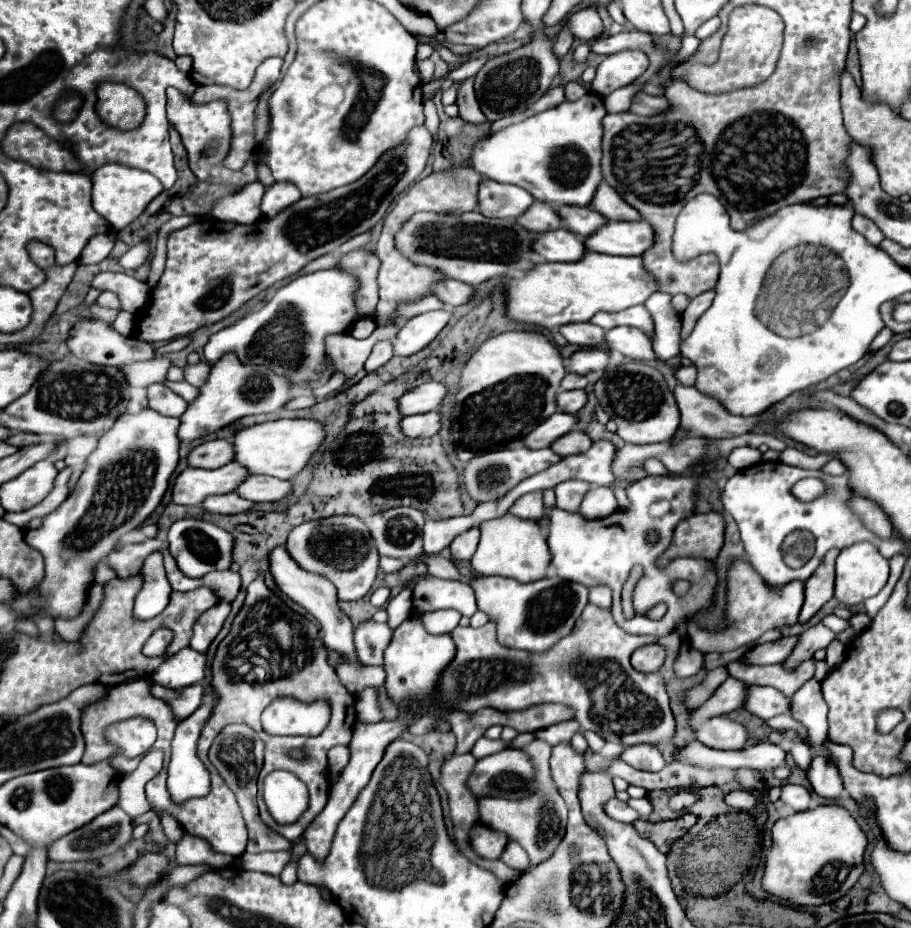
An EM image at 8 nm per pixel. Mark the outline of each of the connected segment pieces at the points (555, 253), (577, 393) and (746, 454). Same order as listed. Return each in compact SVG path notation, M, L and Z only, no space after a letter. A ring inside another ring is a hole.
M560 228L544 234L536 234L536 242L532 242L532 250L546 258L548 262L576 262L586 252L584 240L580 236Z
M570 390L570 392L560 392L558 398L558 410L560 412L570 412L576 414L584 404L586 404L586 392L584 390Z
M736 448L732 450L732 454L728 454L728 464L732 464L738 470L744 470L756 462L760 462L758 448Z

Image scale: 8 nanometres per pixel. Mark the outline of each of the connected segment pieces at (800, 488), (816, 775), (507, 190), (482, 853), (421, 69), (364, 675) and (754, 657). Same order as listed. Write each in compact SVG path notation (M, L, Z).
M804 478L804 480L800 480L800 482L792 488L794 496L800 498L800 500L814 500L814 498L820 496L824 490L826 490L826 486L824 486L818 478Z
M814 758L808 770L808 780L820 798L830 802L838 802L842 798L842 778L838 774L838 768L828 760Z
M480 180L478 186L478 210L488 218L516 218L522 214L534 198L520 186Z
M476 822L470 828L468 838L470 838L470 846L476 852L476 856L486 858L486 860L500 860L506 844L510 842L508 834L494 830L494 828L480 824L480 822Z
M426 58L426 60L418 60L416 62L416 68L418 68L418 76L422 82L430 82L432 80L432 72L434 72L434 64Z
M336 656L336 660L338 678L350 693L359 693L367 686L380 688L384 684L386 674L382 666L364 666L356 660L346 660L344 656Z
M780 638L774 642L760 644L752 648L748 654L744 654L744 664L748 666L768 666L768 664L780 664L784 658L792 652L798 638Z

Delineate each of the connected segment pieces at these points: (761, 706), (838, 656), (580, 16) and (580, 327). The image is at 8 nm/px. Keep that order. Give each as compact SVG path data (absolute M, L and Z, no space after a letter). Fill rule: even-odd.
M748 686L746 690L746 700L744 700L744 708L762 718L762 720L768 720L776 714L782 714L790 708L790 700L774 690L774 688L768 688L768 686Z
M834 640L834 642L828 644L826 652L828 652L828 656L826 656L828 666L830 666L830 668L836 668L836 666L840 666L840 662L844 662L844 656L846 656L846 644Z
M598 6L582 8L580 12L572 14L568 18L568 26L574 34L574 38L580 40L594 40L602 34L602 20L598 16Z
M582 322L582 324L560 326L560 334L568 340L568 344L574 344L580 348L596 348L604 342L606 330L590 322Z

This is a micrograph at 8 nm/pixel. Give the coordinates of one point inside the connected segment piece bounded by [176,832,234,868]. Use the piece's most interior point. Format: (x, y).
(190, 850)

